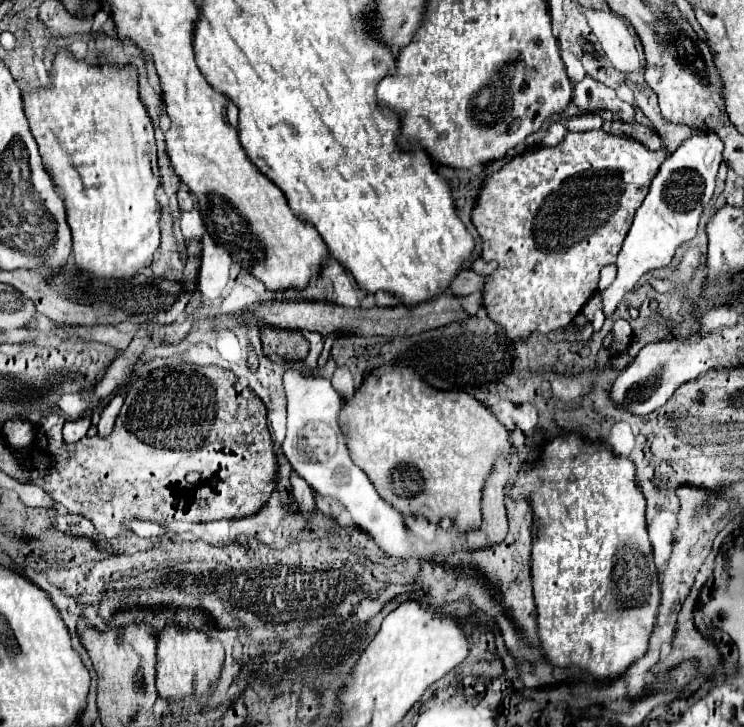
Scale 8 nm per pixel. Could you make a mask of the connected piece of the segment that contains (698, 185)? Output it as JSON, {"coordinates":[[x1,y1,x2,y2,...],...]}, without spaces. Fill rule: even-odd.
{"coordinates":[[698,134,686,140,660,166,656,178,650,184,650,192,646,194,642,206,636,210,632,228,618,254,616,260,618,276,606,290,600,290,602,312,606,316,612,316,618,310,626,294,636,288,644,272,650,272,658,266,668,266,676,248,696,236,704,204,710,202,716,188,716,174,720,162,722,162,722,140,716,134]]}

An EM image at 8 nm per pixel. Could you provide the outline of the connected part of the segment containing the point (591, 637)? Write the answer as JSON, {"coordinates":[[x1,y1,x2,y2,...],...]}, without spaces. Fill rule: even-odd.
{"coordinates":[[570,434,554,438,550,444,546,444,542,458,536,460,534,468,528,468,518,474,518,480,512,488,512,498,528,498,536,516,536,540,532,544,532,586,534,586,534,600,536,600,536,612,538,612,538,636,540,636,540,648,544,658,558,668,582,668,590,674,594,674,600,682,614,682,618,680,636,660,640,660,648,652,648,640,656,622,658,606,660,606,660,584,658,584,658,570,654,566,652,558,652,546,646,532,646,518,644,518,644,496,636,488,634,480,634,464,628,458,616,456,608,446,604,444,592,444,584,438]]}

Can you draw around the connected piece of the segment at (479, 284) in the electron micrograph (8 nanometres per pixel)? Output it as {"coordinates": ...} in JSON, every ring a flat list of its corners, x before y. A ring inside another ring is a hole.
{"coordinates":[[466,268,466,270,460,272,456,282,452,282,450,290,458,296,468,296,472,292,482,292,484,290,484,280,486,280,484,274,478,274,478,272]]}

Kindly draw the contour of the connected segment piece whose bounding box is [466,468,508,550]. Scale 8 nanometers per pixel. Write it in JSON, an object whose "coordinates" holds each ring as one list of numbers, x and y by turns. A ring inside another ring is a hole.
{"coordinates":[[494,468,484,486,484,498,482,498,484,522,480,530,466,534,468,550,486,550,490,546,500,544,506,538,508,534,506,506,504,506,506,482,508,482,506,474,500,474,500,470]]}

